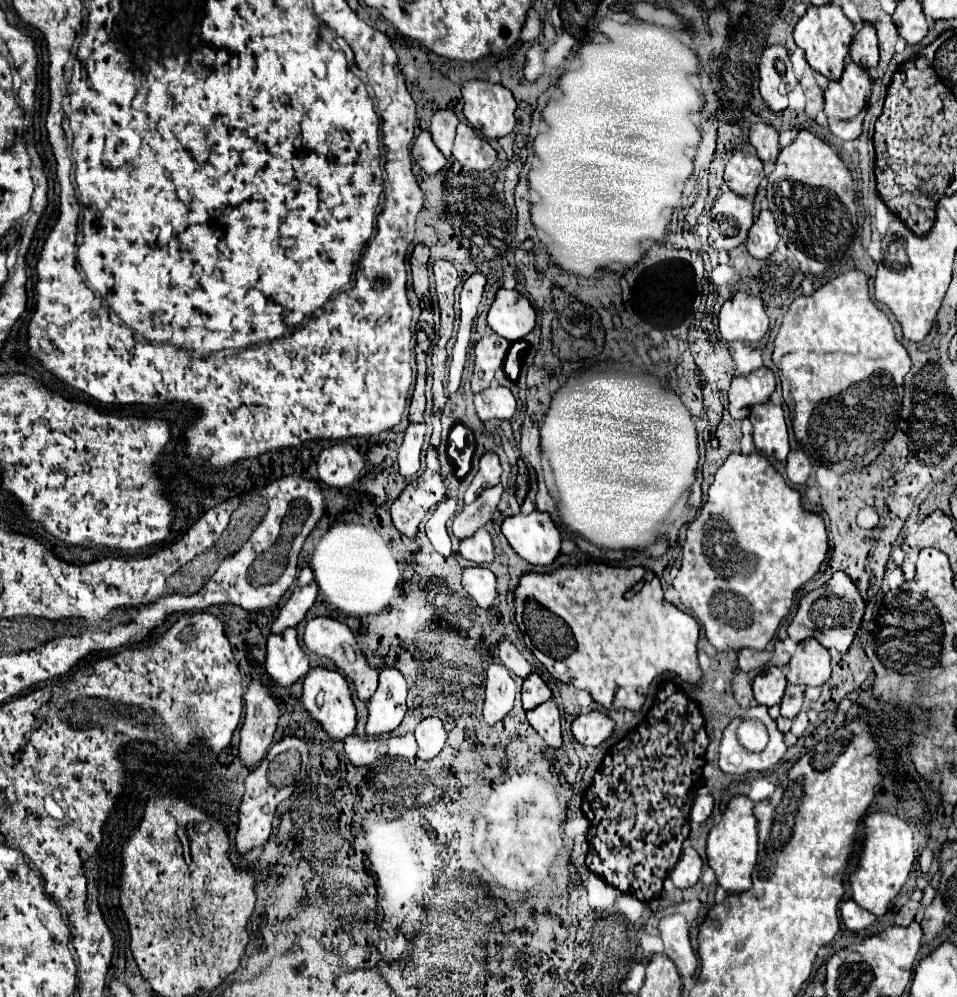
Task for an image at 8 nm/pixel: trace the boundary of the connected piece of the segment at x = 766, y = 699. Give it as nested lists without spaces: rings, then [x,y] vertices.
[[[765,668],[761,674],[753,678],[753,692],[755,700],[763,706],[775,706],[781,704],[787,688],[787,678],[781,668]]]

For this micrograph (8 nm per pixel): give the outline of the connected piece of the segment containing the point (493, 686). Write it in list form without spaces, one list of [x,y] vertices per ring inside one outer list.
[[[491,664],[487,668],[485,682],[485,700],[483,700],[483,718],[487,724],[495,724],[513,708],[517,686],[509,670],[501,664]]]

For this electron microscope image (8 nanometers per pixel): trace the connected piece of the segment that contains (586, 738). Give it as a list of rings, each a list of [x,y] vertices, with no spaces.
[[[591,710],[575,718],[571,732],[583,746],[599,746],[613,732],[613,720],[599,710]]]

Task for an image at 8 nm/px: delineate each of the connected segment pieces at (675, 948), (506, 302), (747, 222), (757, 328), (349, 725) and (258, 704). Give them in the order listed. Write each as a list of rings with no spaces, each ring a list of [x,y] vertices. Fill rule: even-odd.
[[[671,914],[671,916],[661,918],[659,934],[661,934],[663,946],[665,946],[663,952],[675,962],[681,978],[691,980],[697,972],[699,960],[689,942],[689,924],[687,924],[685,916]]]
[[[499,288],[495,294],[495,302],[487,314],[487,322],[493,332],[515,342],[525,338],[537,320],[537,310],[533,304],[515,288]]]
[[[727,188],[715,200],[709,218],[709,246],[715,250],[733,250],[745,244],[747,232],[753,226],[753,202]]]
[[[735,292],[719,312],[719,332],[723,340],[759,342],[769,330],[769,318],[759,296]]]
[[[317,664],[317,666],[311,666],[307,676],[305,676],[305,682],[303,682],[303,694],[301,694],[301,702],[305,706],[305,710],[321,722],[323,730],[335,738],[335,740],[343,740],[347,734],[351,734],[355,730],[355,716],[357,716],[357,710],[355,710],[355,704],[353,704],[353,696],[351,696],[351,690],[349,690],[349,684],[347,680],[343,678],[341,672],[337,670],[329,670],[325,668],[323,664]]]
[[[251,680],[245,694],[245,724],[241,728],[239,758],[249,768],[261,762],[273,742],[281,712],[267,686]]]

